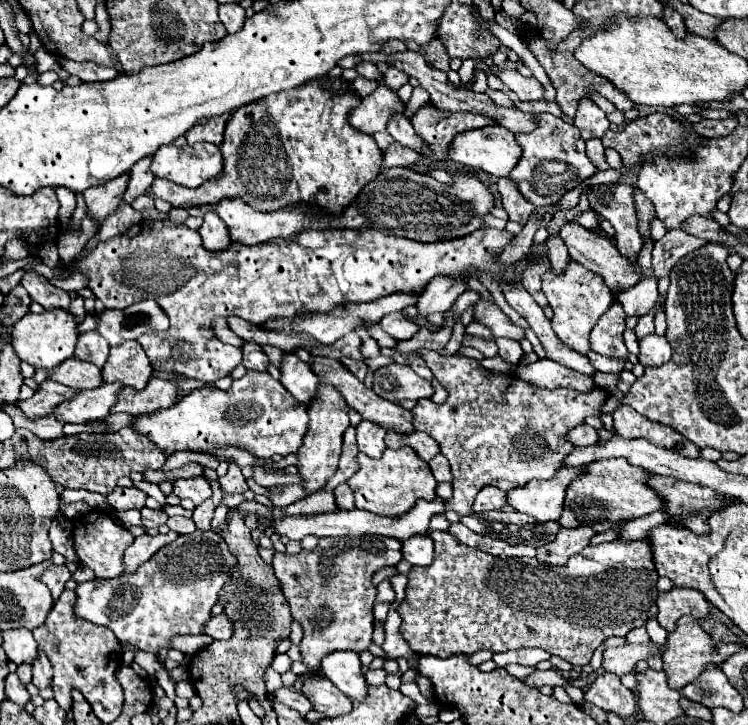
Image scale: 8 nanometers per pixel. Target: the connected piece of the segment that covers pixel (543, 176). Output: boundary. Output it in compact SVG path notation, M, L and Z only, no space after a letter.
M533 113L533 117L537 123L533 131L515 133L515 141L523 153L509 177L517 183L519 191L539 207L557 203L565 193L595 175L599 169L589 161L585 153L585 141L581 139L581 133L575 125L569 125L551 113Z

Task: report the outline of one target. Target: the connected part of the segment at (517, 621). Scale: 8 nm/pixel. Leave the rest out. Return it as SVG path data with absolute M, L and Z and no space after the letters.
M433 531L431 539L435 543L435 559L427 567L411 567L409 583L407 583L407 591L405 591L407 597L399 605L399 613L403 617L401 635L409 643L409 647L419 655L451 657L455 653L471 653L473 655L475 651L481 651L481 649L491 649L495 653L501 653L501 651L521 649L521 647L539 647L539 649L545 649L549 655L559 655L561 659L569 661L571 665L587 665L591 655L593 655L593 651L599 647L599 643L603 639L607 639L607 637L623 637L623 635L627 635L627 631L645 625L647 619L657 615L657 573L655 573L655 565L651 561L649 543L645 543L645 541L631 541L631 543L611 541L611 543L601 543L601 545L595 545L595 547L585 547L585 551L581 551L575 557L571 557L567 565L553 567L553 565L543 565L537 559L529 559L529 557L493 557L493 555L483 553L479 549L461 545L447 531Z

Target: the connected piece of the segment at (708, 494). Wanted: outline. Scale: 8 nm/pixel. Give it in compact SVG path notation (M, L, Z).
M653 475L649 485L665 499L665 511L675 517L673 525L685 525L691 531L703 535L709 531L707 519L713 511L723 509L731 499L727 495L717 495L707 487L699 487L693 483L683 483L679 479Z

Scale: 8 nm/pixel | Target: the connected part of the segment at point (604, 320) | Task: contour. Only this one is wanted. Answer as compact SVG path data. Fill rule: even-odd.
M615 301L607 313L603 313L591 331L591 349L605 357L625 359L629 355L625 343L625 315L619 301Z

